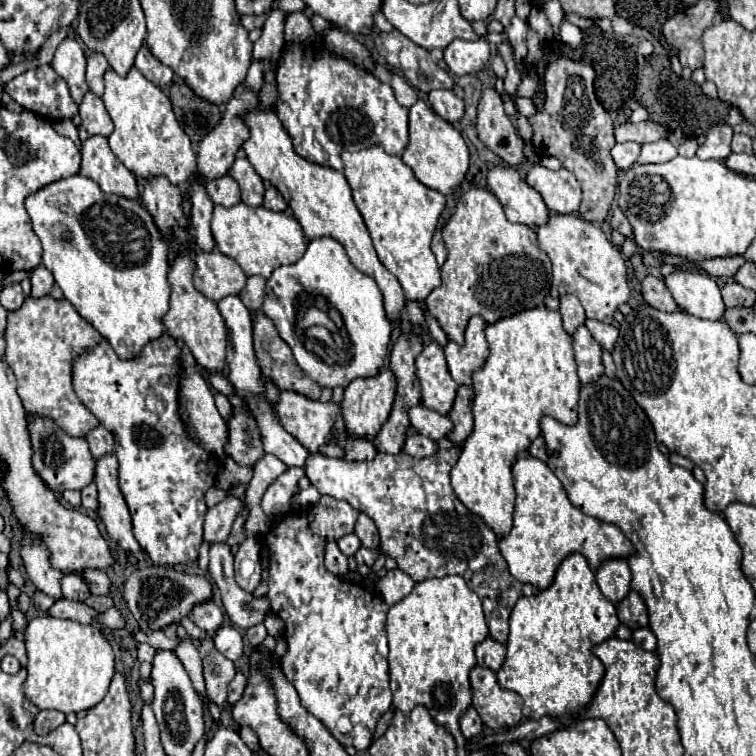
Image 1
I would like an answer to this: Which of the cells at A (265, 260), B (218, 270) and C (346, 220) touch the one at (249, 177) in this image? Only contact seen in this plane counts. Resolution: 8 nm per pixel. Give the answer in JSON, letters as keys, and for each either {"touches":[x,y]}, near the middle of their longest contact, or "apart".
{"A":{"touches":[249,204]},"B":"apart","C":{"touches":[255,171]}}

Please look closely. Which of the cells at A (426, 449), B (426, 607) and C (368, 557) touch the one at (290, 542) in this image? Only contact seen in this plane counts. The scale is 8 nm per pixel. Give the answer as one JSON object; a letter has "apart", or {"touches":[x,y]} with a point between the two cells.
{"A":"apart","B":{"touches":[388,656]},"C":"apart"}

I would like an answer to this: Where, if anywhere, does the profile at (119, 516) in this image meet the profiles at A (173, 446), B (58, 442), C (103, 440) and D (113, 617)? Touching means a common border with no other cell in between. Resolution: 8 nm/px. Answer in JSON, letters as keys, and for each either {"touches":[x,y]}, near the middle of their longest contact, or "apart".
{"A":{"touches":[126,503]},"B":{"touches":[94,470]},"C":{"touches":[105,455]},"D":"apart"}

